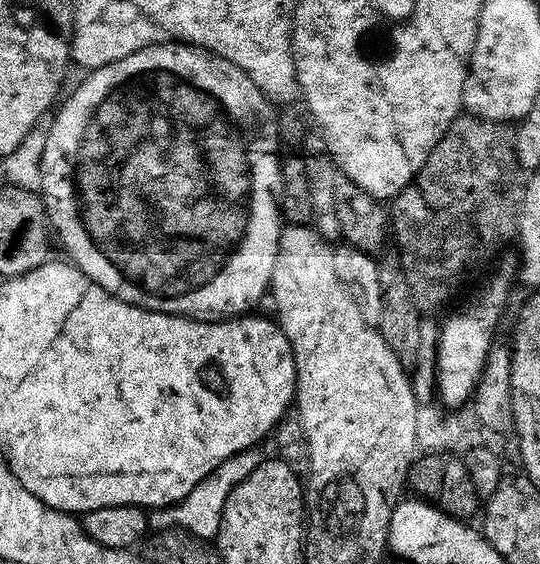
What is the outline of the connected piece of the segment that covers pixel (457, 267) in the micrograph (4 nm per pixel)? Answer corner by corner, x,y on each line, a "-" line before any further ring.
459,113
436,148
432,148
428,160
424,160
414,181
408,183
388,206
392,242
398,245
396,253
402,261
404,276
408,276
408,288
412,288
419,310
429,312
452,301
458,289
481,266
488,265
509,242
511,245
515,241
523,193
524,171
516,158
513,129
505,122
495,122
493,118

